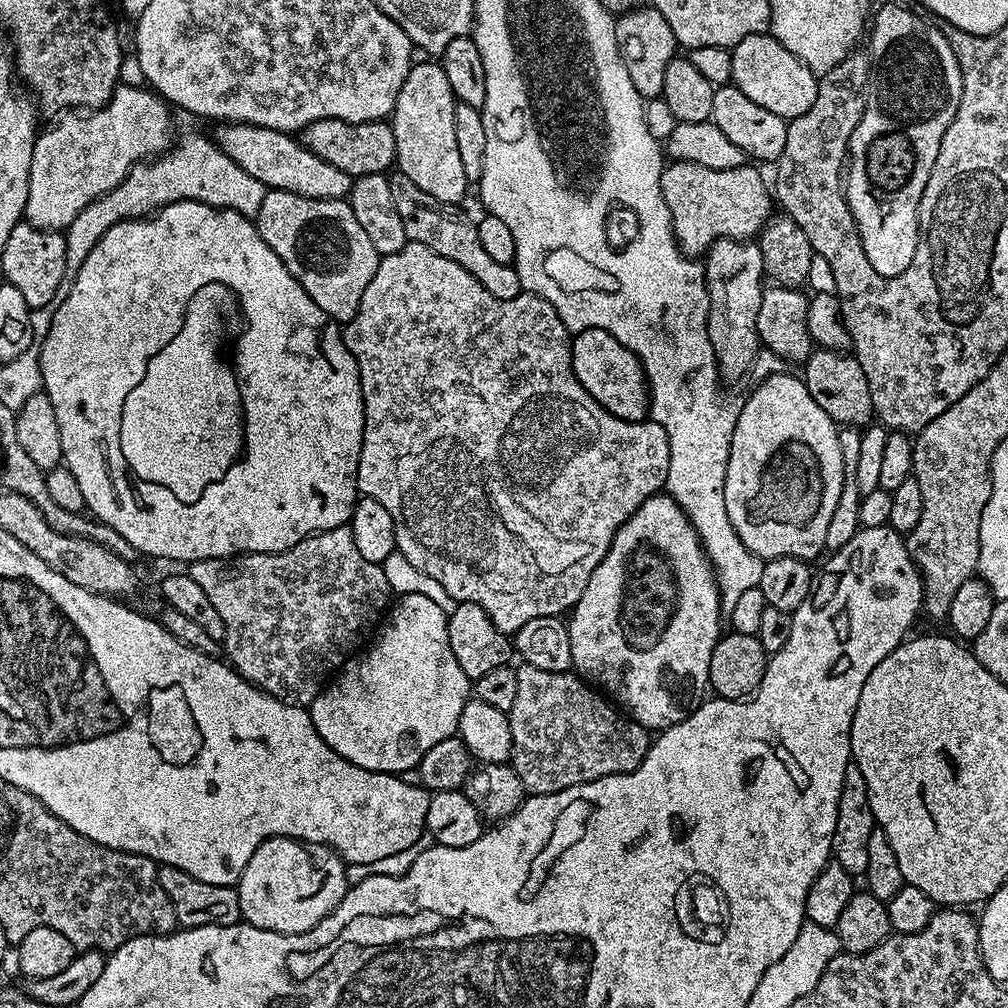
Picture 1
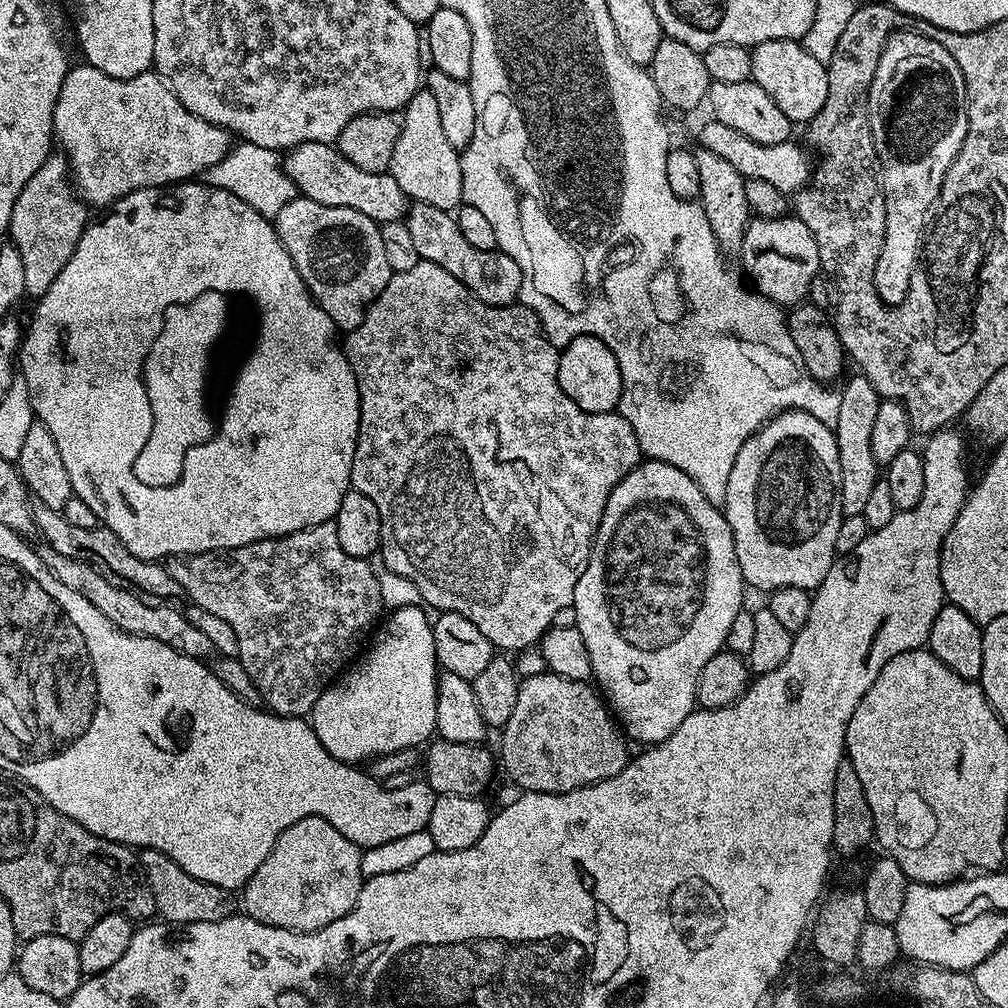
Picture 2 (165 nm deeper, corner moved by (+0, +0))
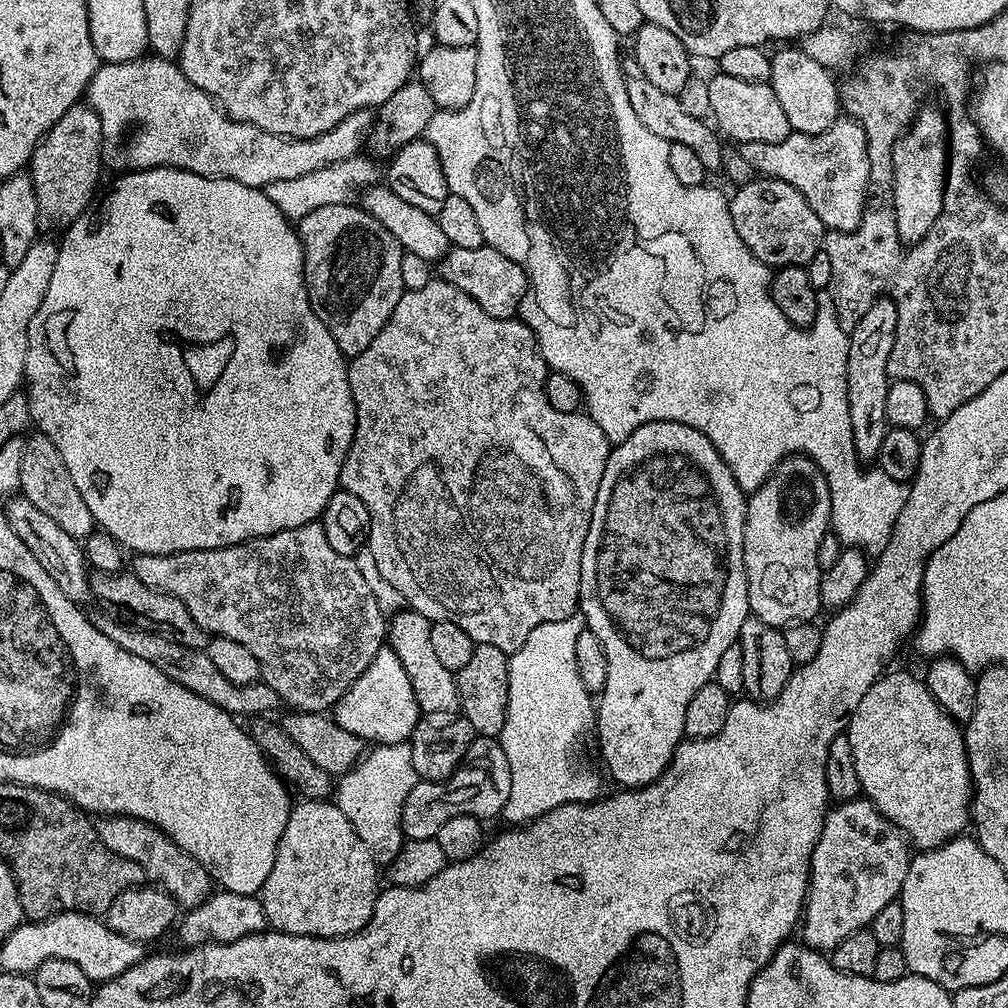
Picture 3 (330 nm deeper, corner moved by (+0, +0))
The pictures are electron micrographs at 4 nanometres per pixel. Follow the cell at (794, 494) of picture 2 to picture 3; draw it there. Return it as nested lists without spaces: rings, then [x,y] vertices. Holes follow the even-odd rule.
[[[785,456],[768,480],[747,497],[744,569],[751,615],[778,629],[812,622],[822,612],[818,542],[830,530],[830,490],[822,470],[809,456]]]

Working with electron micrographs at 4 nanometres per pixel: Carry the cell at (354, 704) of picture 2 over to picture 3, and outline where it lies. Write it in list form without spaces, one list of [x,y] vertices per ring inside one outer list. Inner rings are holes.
[[[382,647],[374,654],[374,662],[352,683],[350,690],[334,706],[336,725],[350,734],[358,734],[365,742],[403,744],[411,737],[422,713],[414,698],[414,686],[398,662],[398,654],[390,647]]]

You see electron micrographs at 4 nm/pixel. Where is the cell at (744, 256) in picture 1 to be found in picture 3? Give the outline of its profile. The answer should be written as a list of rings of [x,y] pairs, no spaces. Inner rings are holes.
[[[635,58],[625,59],[622,67],[626,94],[630,94],[630,106],[634,106],[634,114],[638,114],[642,126],[654,130],[654,134],[658,134],[658,138],[667,140],[669,144],[687,146],[701,160],[705,170],[709,173],[719,173],[722,166],[723,145],[717,129],[707,119],[705,119],[706,121],[699,120],[694,113],[688,112],[687,106],[680,101],[681,97],[677,93],[658,90],[658,86],[653,86],[650,78],[646,78],[646,74],[642,74],[642,66],[638,66]]]

